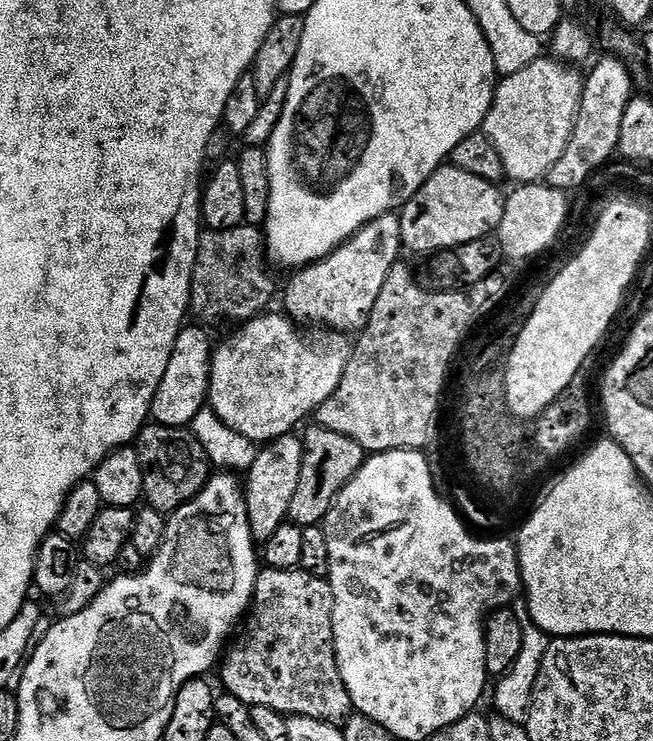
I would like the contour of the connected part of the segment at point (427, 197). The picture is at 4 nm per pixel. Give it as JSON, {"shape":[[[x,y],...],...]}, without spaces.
{"shape":[[[441,166],[439,170],[434,173],[429,180],[420,187],[418,194],[414,194],[414,198],[410,198],[408,203],[404,205],[402,211],[399,213],[400,225],[402,226],[402,242],[404,243],[404,248],[407,251],[412,252],[424,252],[423,254],[431,254],[434,252],[441,252],[447,248],[457,248],[463,244],[469,244],[475,240],[482,240],[488,237],[491,237],[493,233],[499,229],[500,223],[502,222],[502,214],[504,213],[504,201],[506,199],[505,193],[500,193],[501,189],[497,185],[486,182],[482,178],[478,178],[474,174],[470,174],[466,170],[455,166]]]}

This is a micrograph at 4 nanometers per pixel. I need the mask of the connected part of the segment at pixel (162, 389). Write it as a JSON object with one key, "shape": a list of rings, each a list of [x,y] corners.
{"shape":[[[186,326],[174,342],[174,354],[170,354],[170,366],[158,386],[158,394],[152,403],[151,419],[162,426],[188,428],[199,411],[206,407],[208,383],[212,373],[214,343],[200,328]]]}

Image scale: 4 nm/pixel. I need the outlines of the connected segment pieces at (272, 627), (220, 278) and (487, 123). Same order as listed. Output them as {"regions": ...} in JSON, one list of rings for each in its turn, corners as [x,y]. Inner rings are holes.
{"regions":[[[[265,567],[256,580],[252,607],[243,621],[242,631],[235,637],[236,645],[234,640],[223,657],[219,669],[224,679],[223,691],[249,706],[270,706],[275,712],[282,712],[287,717],[305,716],[327,724],[343,725],[354,714],[354,709],[338,670],[333,610],[332,587],[324,576],[315,576],[313,572],[305,572],[301,567],[290,570]]],[[[243,223],[230,230],[214,232],[204,230],[200,233],[200,249],[192,275],[192,302],[190,312],[193,317],[200,320],[240,320],[236,322],[247,322],[253,316],[261,315],[269,307],[272,299],[277,299],[276,280],[268,269],[270,257],[266,236],[257,225]]],[[[539,58],[530,62],[525,69],[516,74],[503,77],[497,83],[496,97],[492,100],[492,109],[486,114],[482,131],[496,148],[504,167],[505,177],[517,180],[517,185],[535,184],[543,181],[548,171],[562,158],[570,138],[574,134],[576,115],[580,109],[580,99],[584,93],[584,76],[579,67],[569,66],[555,58]]]]}

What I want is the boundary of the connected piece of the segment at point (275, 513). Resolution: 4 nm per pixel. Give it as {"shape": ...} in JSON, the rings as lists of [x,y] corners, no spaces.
{"shape":[[[299,435],[279,436],[261,447],[254,464],[246,471],[248,484],[244,488],[244,497],[248,503],[248,517],[252,526],[252,536],[263,542],[289,519],[288,511],[298,491],[299,478],[302,475],[304,442]]]}

